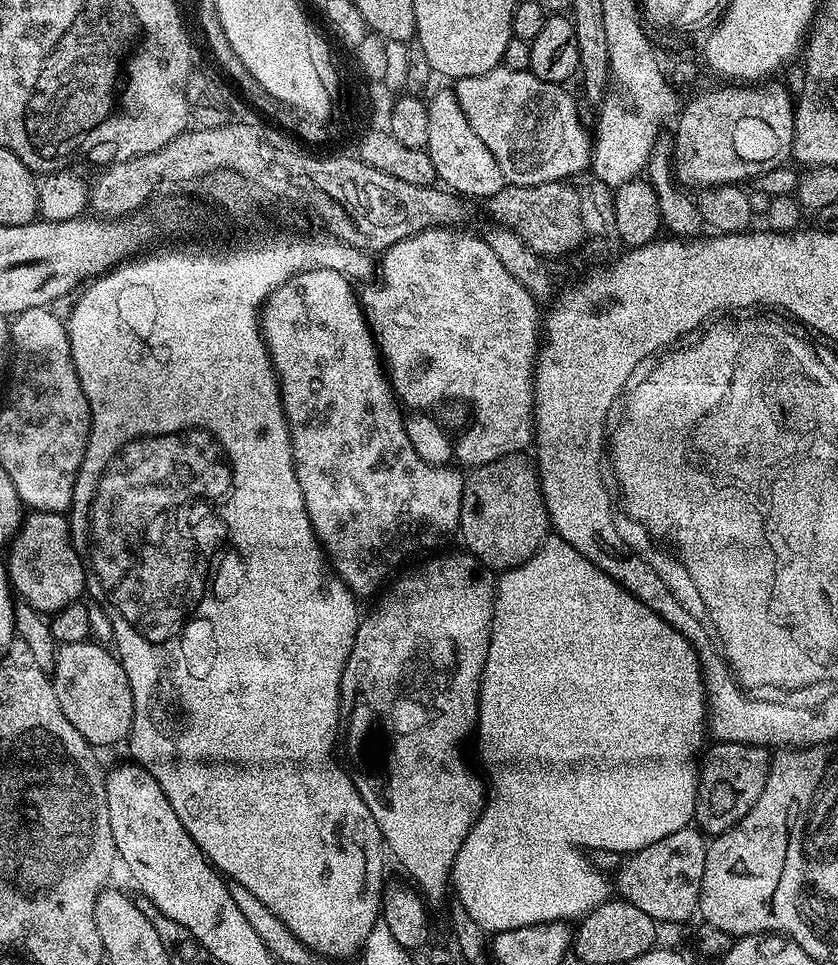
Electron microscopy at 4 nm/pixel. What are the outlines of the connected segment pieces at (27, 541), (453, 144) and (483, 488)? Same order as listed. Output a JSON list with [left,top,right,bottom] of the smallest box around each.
[[6,511,86,614],[426,87,506,202],[459,454,550,573]]

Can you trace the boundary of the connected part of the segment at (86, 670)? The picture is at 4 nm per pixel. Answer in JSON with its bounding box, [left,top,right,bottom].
[50,640,134,746]

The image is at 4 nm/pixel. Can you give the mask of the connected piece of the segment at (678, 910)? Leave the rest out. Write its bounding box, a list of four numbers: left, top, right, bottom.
[614,826,709,925]

